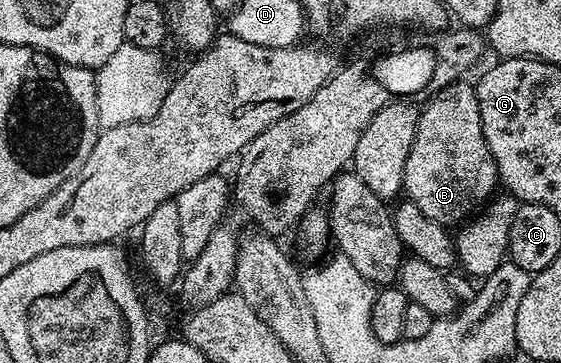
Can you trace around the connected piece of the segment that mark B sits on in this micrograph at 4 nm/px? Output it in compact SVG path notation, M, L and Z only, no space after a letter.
M461 79L435 90L434 96L428 106L420 109L414 147L410 147L410 159L406 159L403 192L426 219L445 227L459 226L497 192L496 164L482 135L475 84Z

